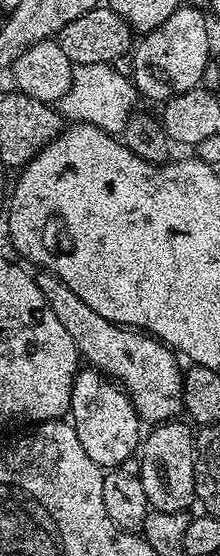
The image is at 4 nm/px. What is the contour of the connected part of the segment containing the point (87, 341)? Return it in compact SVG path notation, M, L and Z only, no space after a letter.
M46 271L40 275L36 277L39 290L43 290L51 310L55 310L55 318L59 318L67 334L71 334L80 359L128 392L129 401L146 425L176 421L182 415L185 403L181 385L183 368L177 365L178 357L173 349L140 330L112 324L107 318L95 314L95 310L91 310L91 306L87 306L87 302L83 302L83 298L79 298L79 294L72 292L62 280Z

